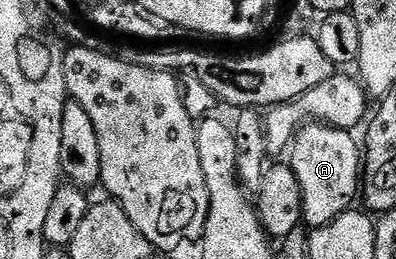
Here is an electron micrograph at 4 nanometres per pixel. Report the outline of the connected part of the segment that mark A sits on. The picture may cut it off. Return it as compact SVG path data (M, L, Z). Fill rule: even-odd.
M307 122L295 134L288 150L288 164L296 172L296 180L300 180L300 196L304 196L302 221L307 227L328 224L359 201L364 150L354 137L351 131L326 122Z

